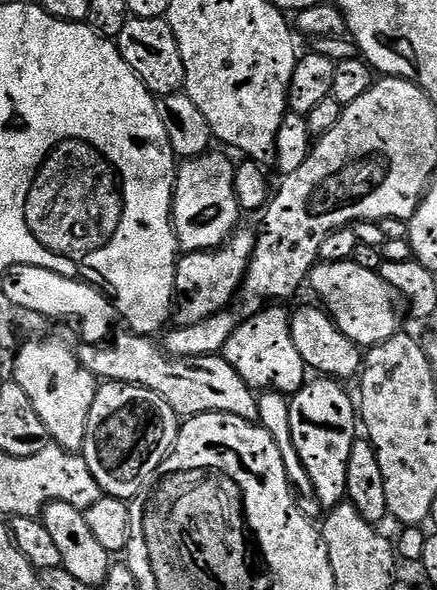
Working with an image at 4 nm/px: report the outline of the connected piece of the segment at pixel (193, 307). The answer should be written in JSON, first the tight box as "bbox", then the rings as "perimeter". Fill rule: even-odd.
{"bbox":[172,228,257,326],"perimeter":[[[241,228],[223,248],[182,253],[177,259],[175,272],[172,321],[179,326],[193,326],[228,307],[225,305],[232,300],[233,293],[242,289],[256,243],[257,234]]]}

